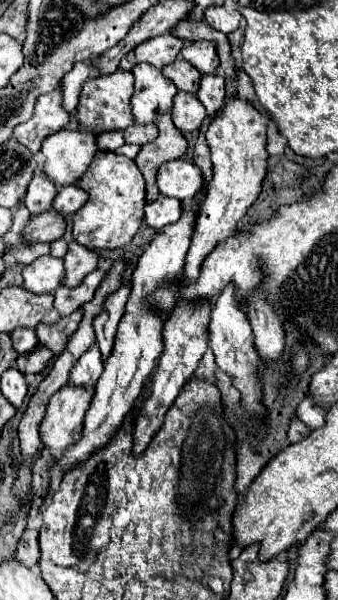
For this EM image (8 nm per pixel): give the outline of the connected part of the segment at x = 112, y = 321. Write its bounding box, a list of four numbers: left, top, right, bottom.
[93,285,131,359]

